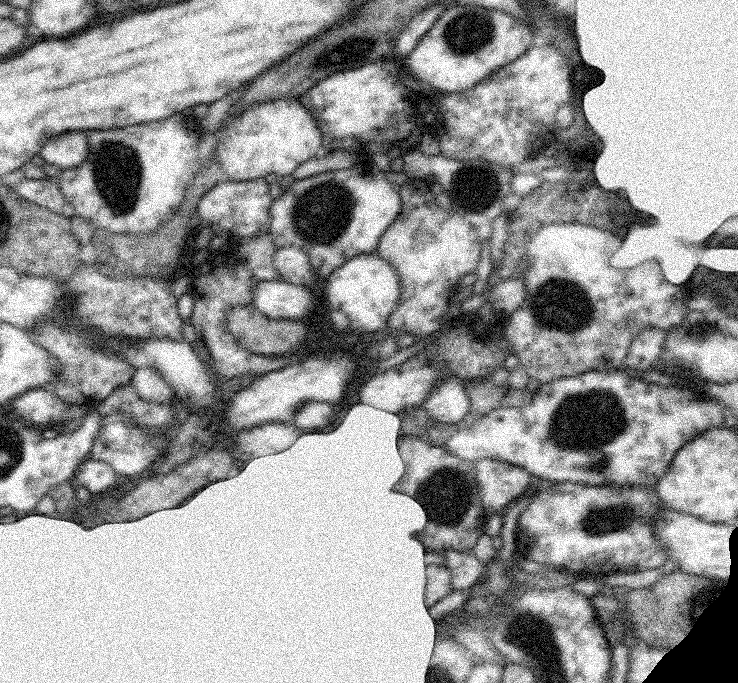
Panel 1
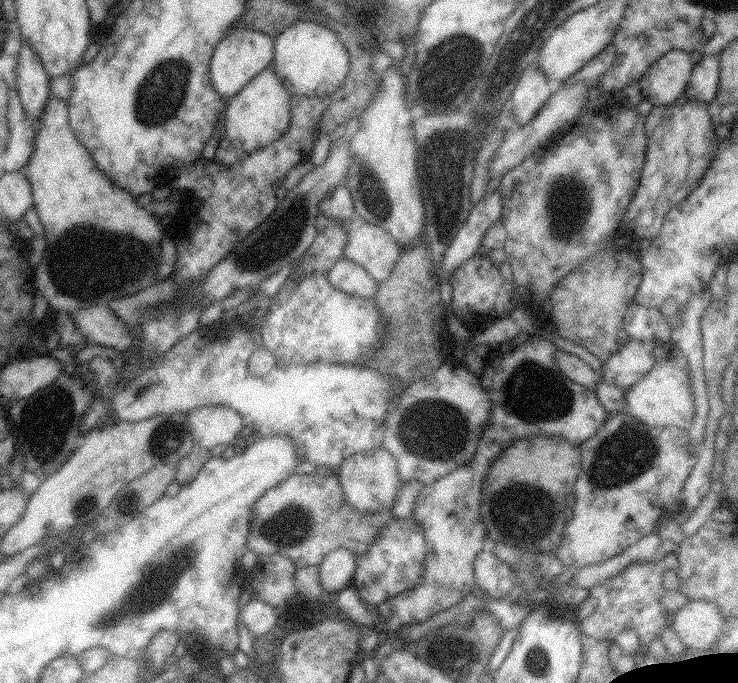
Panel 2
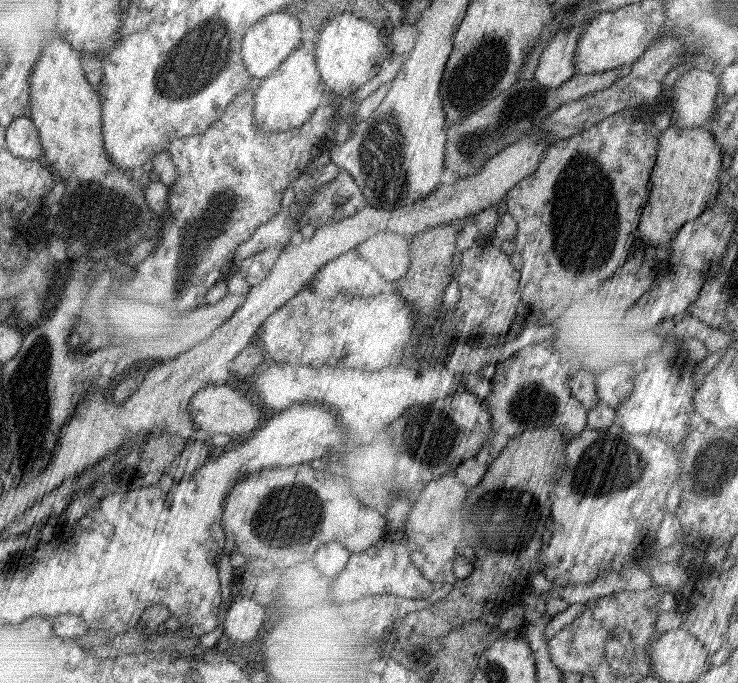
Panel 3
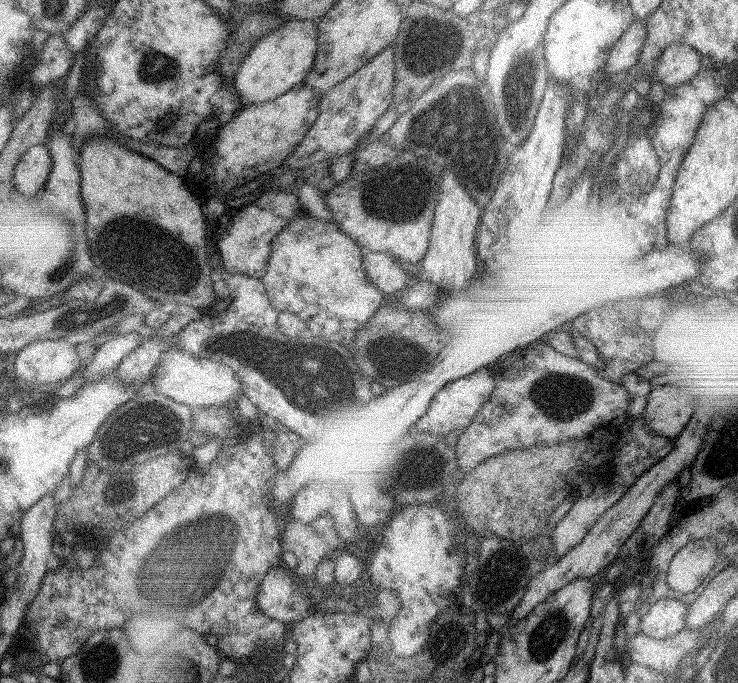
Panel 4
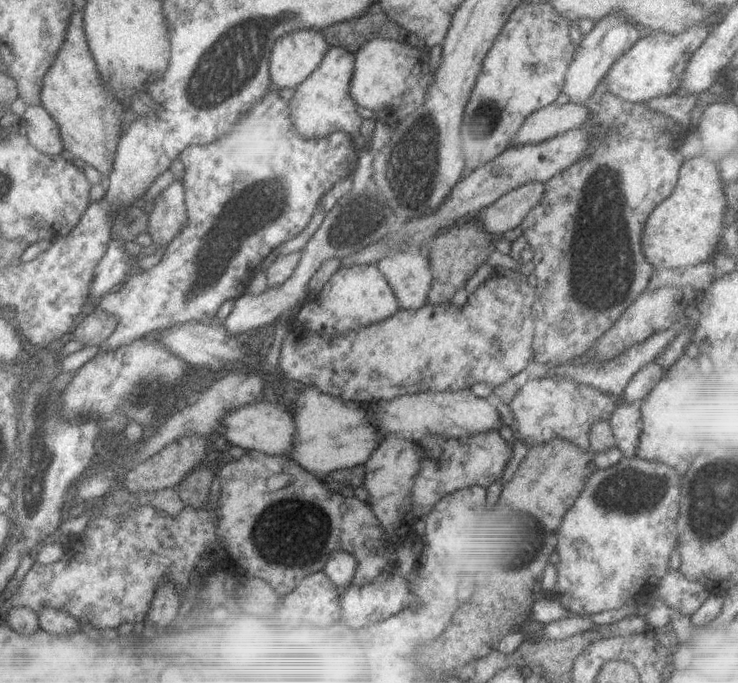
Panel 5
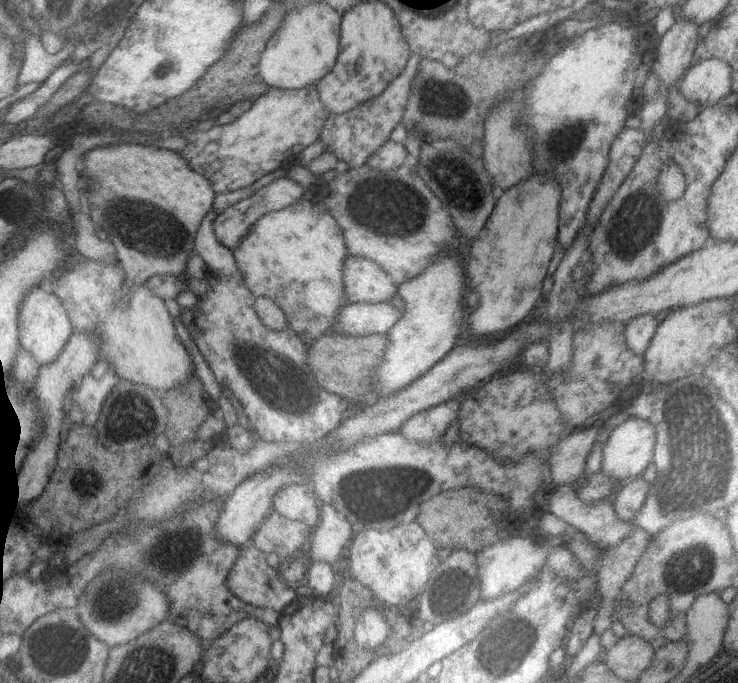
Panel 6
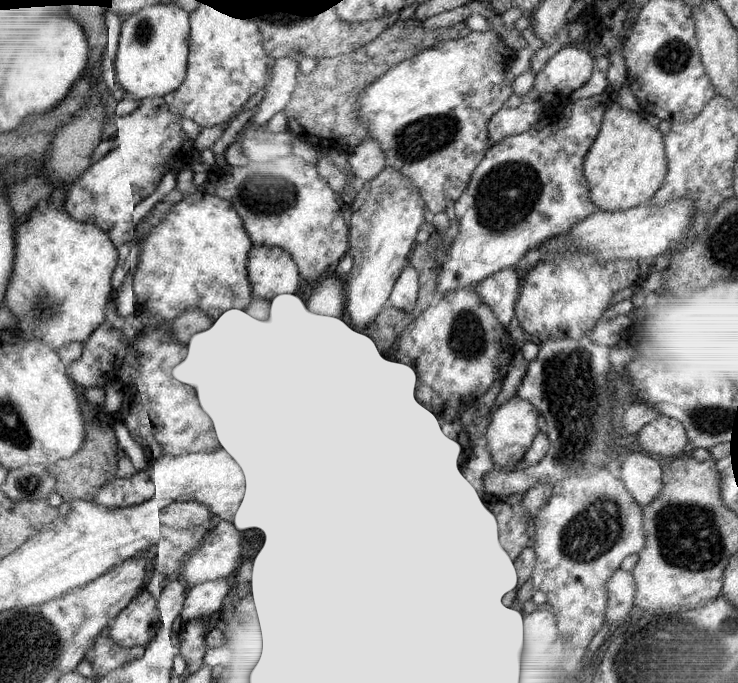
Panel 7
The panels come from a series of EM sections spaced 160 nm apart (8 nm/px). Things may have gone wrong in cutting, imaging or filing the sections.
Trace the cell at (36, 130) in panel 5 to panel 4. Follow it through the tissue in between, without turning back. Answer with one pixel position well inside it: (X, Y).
(32, 174)

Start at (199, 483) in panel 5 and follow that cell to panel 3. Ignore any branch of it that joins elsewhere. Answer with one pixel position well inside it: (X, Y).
(197, 454)

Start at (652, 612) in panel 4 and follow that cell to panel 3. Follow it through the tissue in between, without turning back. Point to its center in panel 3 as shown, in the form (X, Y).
(678, 658)

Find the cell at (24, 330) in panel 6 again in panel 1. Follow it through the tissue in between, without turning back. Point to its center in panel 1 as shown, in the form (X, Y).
(69, 151)

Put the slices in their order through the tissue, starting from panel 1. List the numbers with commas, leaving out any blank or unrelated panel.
1, 7, 6, 4, 2, 3, 5

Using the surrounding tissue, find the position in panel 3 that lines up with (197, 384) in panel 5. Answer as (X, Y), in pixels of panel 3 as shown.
(191, 373)

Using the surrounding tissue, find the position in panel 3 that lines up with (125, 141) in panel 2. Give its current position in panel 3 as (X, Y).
(135, 108)

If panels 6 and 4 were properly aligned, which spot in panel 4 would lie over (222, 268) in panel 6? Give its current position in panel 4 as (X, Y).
(240, 289)

